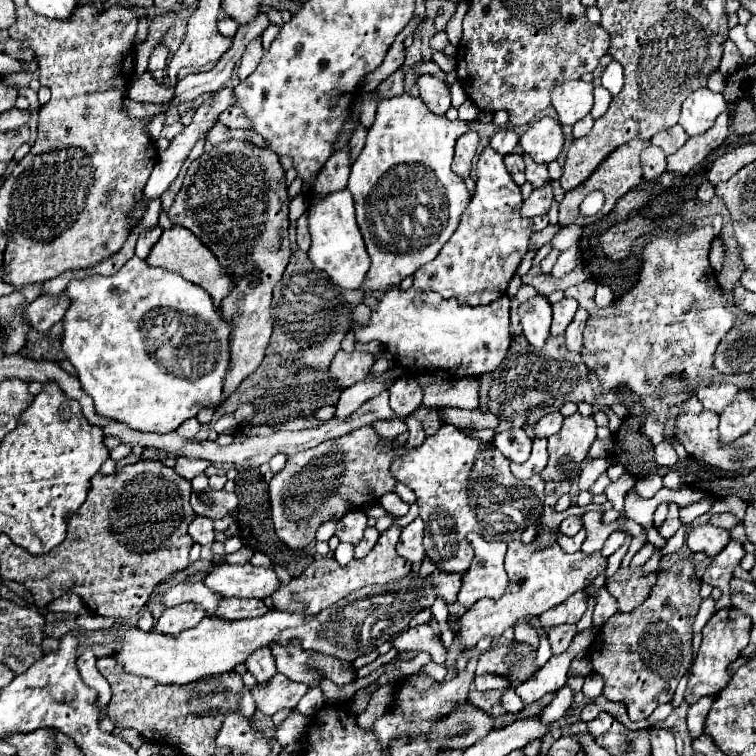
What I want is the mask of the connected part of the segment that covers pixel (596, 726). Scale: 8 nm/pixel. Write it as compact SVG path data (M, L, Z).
M600 712L600 714L598 714L592 722L588 722L586 726L588 726L588 732L590 732L592 736L598 736L598 734L604 734L606 730L610 730L612 722L614 722L614 718L612 718L608 712Z

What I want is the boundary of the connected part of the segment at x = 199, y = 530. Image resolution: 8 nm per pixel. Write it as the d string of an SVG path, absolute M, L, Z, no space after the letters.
M196 516L194 522L188 526L188 534L192 536L194 542L202 546L210 546L214 542L214 526L212 520L206 516Z

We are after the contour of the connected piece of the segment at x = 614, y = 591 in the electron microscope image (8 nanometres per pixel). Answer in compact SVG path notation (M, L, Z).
M618 570L606 584L608 592L618 600L618 610L630 612L634 610L640 602L646 600L650 594L650 588L654 584L656 572L652 574L642 574L642 570Z

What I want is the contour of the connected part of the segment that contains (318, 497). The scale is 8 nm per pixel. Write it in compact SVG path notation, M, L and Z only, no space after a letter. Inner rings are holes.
M372 426L290 456L286 466L270 480L270 510L280 540L294 550L306 548L326 518L342 518L354 508L376 504L382 494L394 490L396 478L390 474L394 456L398 452L392 442L378 442Z

